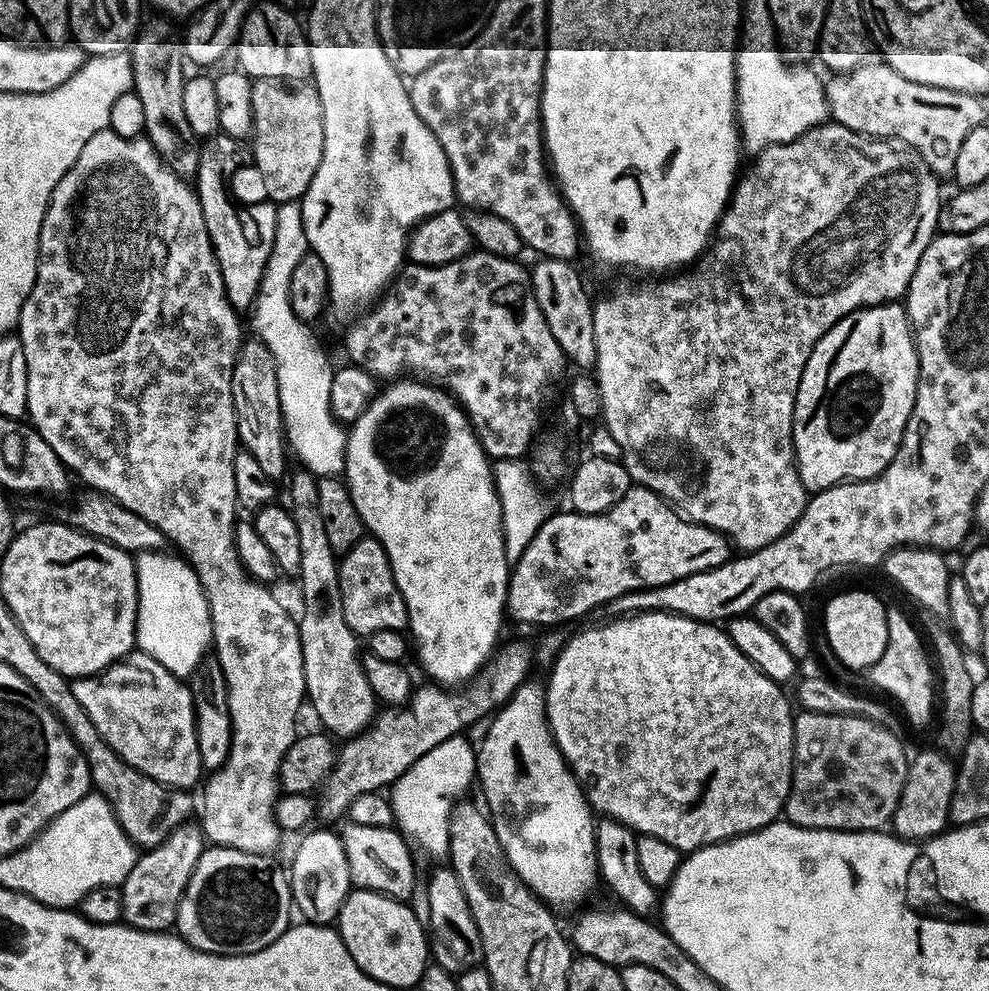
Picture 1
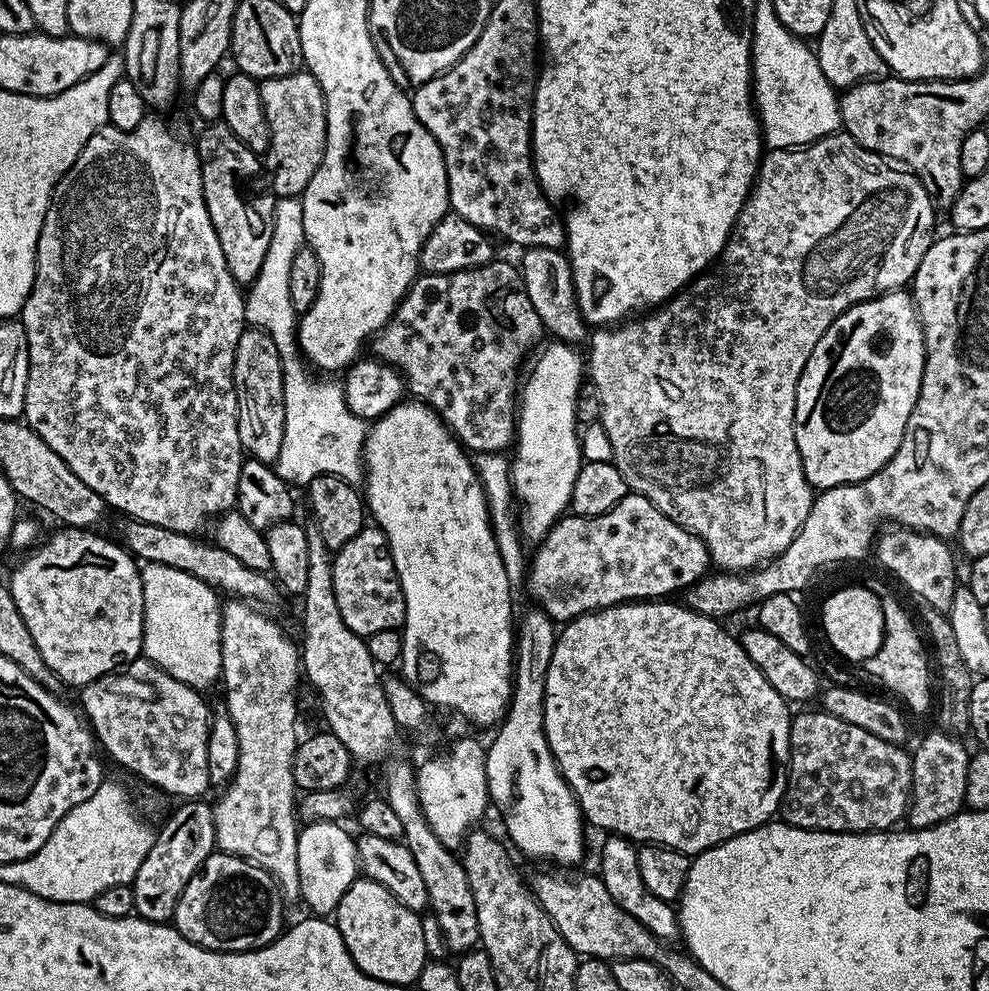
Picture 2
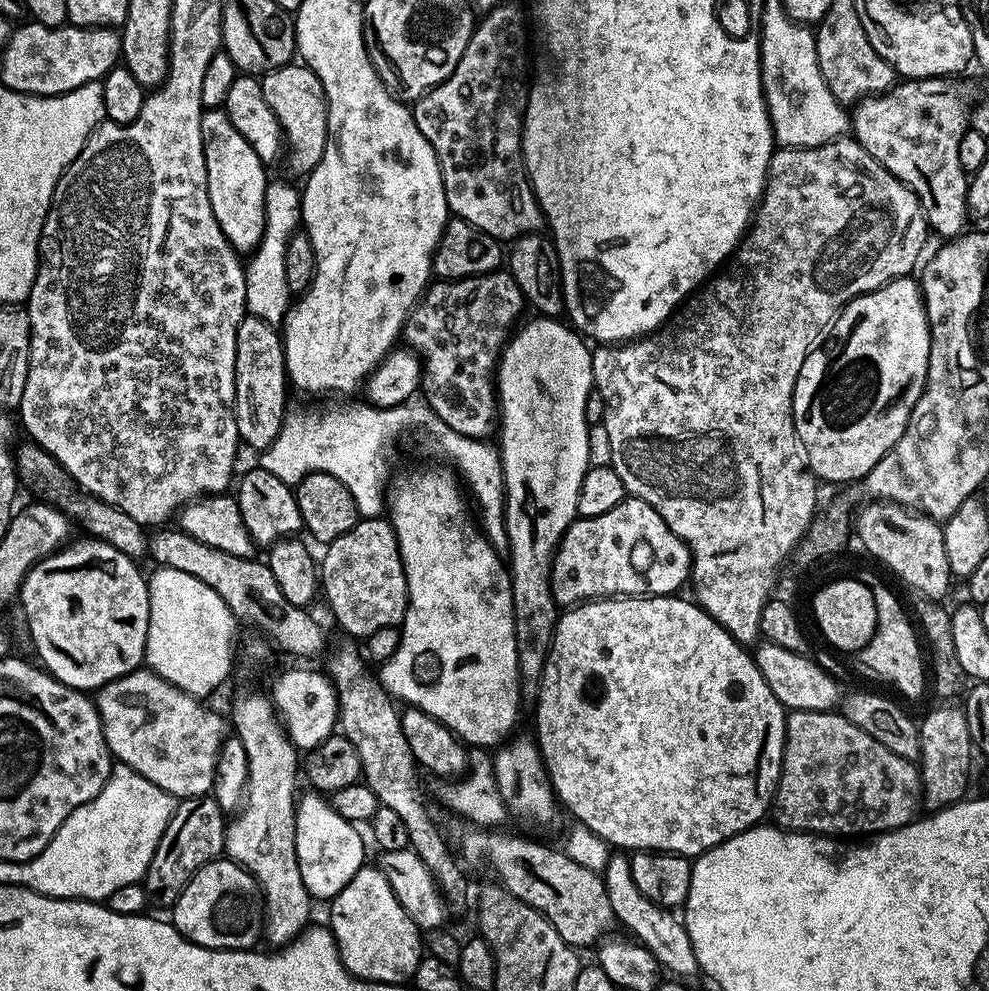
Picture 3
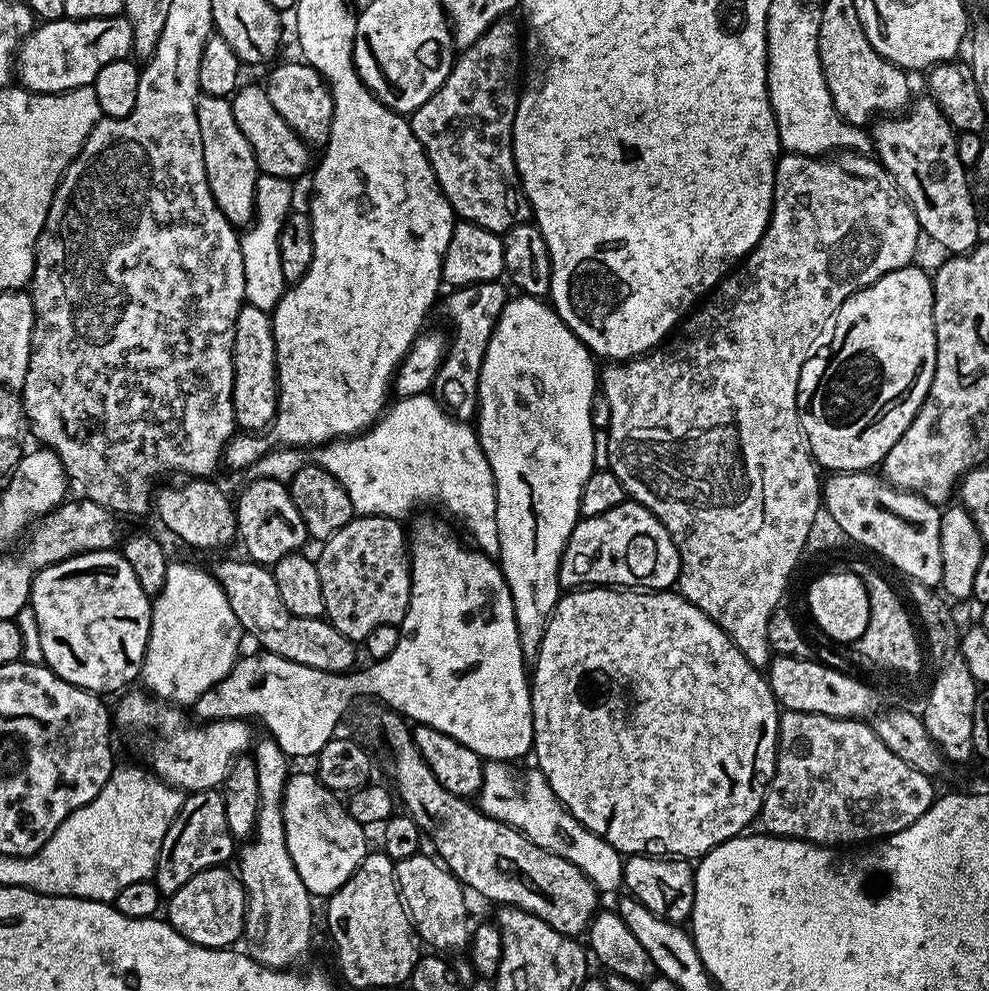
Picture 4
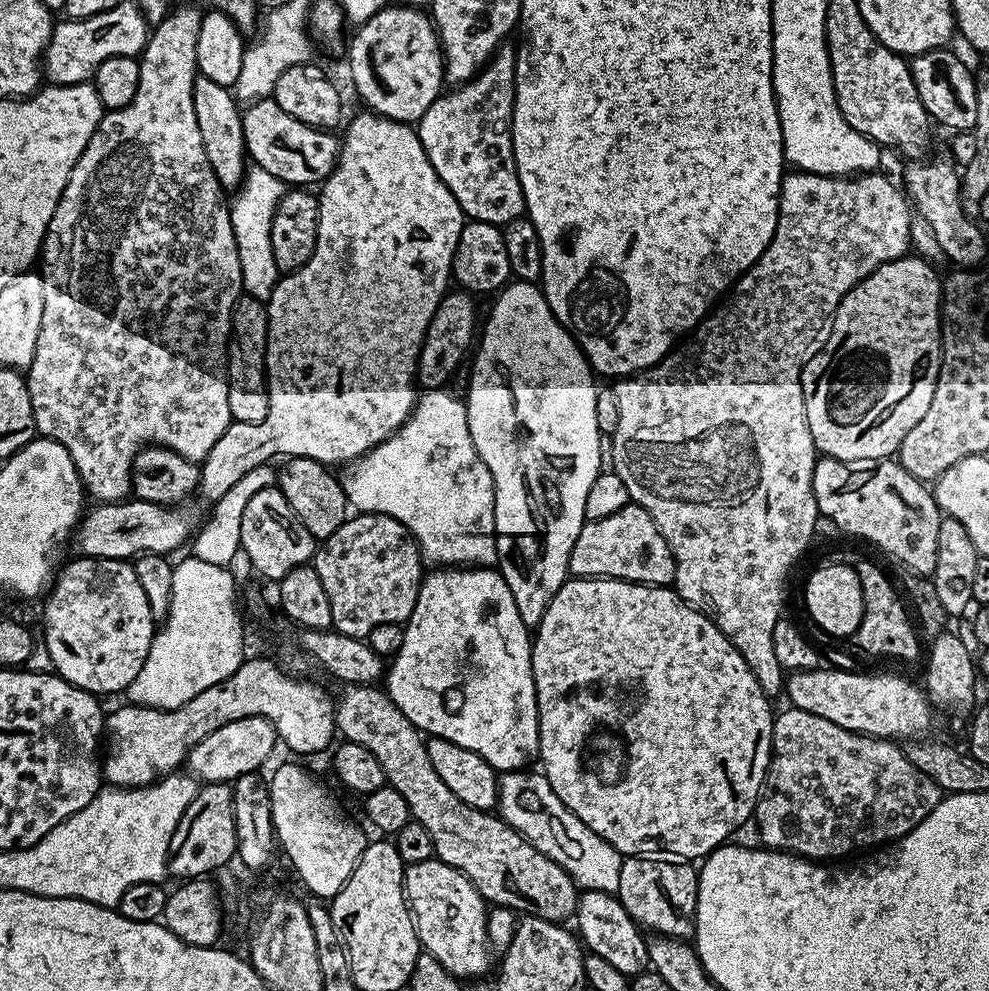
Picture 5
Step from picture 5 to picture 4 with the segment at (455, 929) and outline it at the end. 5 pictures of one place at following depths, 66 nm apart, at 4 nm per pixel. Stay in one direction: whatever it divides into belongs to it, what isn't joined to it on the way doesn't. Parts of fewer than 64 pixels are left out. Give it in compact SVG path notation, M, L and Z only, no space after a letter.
M417 854L405 860L395 861L396 887L400 889L400 899L408 910L408 918L421 941L429 944L429 949L467 949L470 939L468 924L468 904L464 901L466 889L439 859L431 855Z

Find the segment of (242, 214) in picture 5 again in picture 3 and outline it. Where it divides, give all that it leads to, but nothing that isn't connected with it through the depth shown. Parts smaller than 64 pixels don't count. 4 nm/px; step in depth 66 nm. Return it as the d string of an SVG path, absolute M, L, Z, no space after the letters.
M269 183L264 203L266 226L262 242L255 252L247 257L244 269L247 315L257 316L268 324L277 326L283 325L284 316L290 307L290 293L286 286L286 246L298 231L298 225L302 220L300 197L301 193L297 189L295 192L288 184Z

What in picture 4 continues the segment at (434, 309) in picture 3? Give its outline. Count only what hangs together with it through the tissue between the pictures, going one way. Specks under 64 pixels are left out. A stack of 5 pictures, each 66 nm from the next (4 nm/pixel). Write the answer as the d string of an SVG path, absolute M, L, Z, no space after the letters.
M489 282L486 284L471 284L468 288L458 288L449 291L449 296L443 297L444 312L448 315L448 320L452 323L452 336L450 332L450 343L447 345L444 353L444 361L436 375L436 383L434 385L435 395L441 404L448 409L449 414L458 420L465 422L471 421L475 417L478 407L476 391L478 390L478 378L480 377L480 367L482 366L482 358L486 354L486 346L490 334L494 330L494 326L498 322L498 318L502 314L505 304L508 303L509 293L504 293L503 283Z

